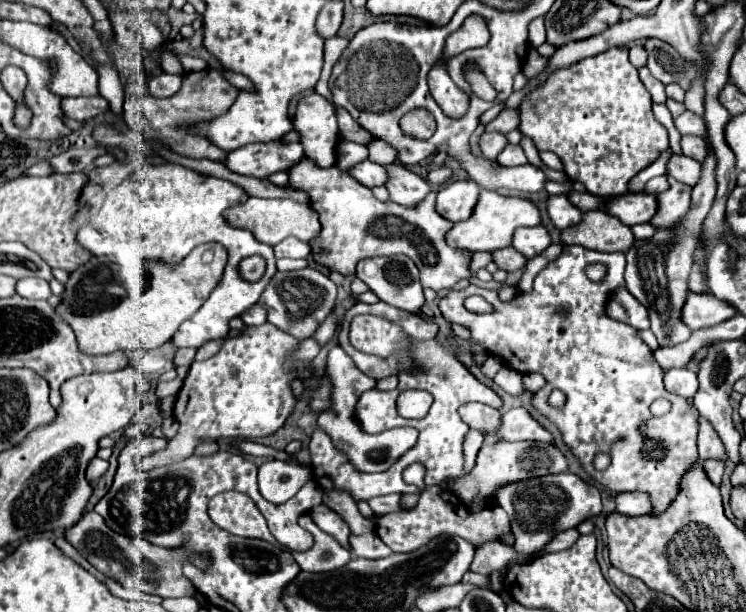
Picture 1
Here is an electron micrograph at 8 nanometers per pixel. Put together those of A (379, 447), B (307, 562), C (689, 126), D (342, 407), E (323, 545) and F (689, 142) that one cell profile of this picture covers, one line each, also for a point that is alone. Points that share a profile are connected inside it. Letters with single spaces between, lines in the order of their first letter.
A D
B E
C
F

